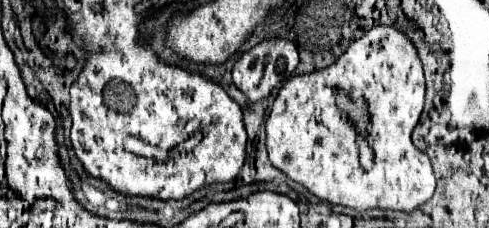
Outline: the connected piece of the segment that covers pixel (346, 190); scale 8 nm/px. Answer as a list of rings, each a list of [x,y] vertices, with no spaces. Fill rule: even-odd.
[[[374,26],[368,34],[350,44],[350,48],[330,66],[316,70],[312,74],[290,76],[288,82],[280,88],[270,116],[266,120],[266,148],[272,166],[284,172],[294,182],[306,186],[320,200],[346,204],[356,210],[381,208],[412,212],[432,198],[436,190],[436,176],[430,158],[412,144],[412,130],[416,128],[422,110],[424,110],[424,74],[420,58],[412,42],[398,32],[394,26]],[[334,86],[350,96],[364,96],[370,114],[372,126],[370,140],[374,140],[376,166],[367,171],[360,166],[360,142],[366,140],[362,130],[352,124],[352,120],[337,108]]]

